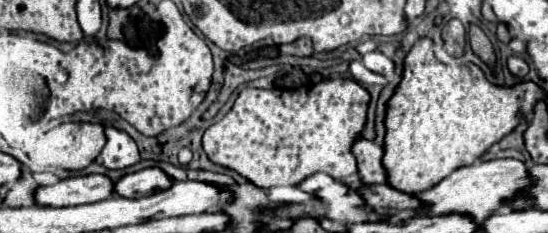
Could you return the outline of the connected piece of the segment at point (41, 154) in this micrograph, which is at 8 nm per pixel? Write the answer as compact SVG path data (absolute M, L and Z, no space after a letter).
M67 122L67 124L59 124L55 130L51 130L51 134L45 134L37 142L33 158L41 166L57 166L63 170L83 170L85 166L89 166L99 156L105 142L107 142L107 136L105 136L103 124Z

